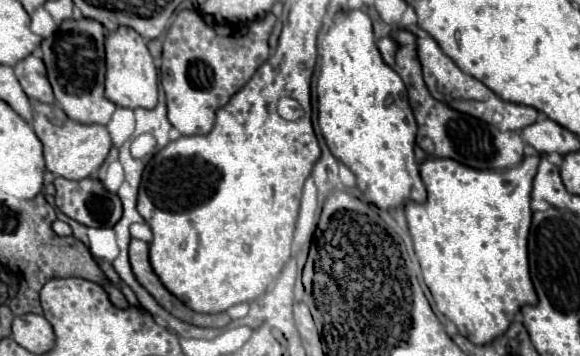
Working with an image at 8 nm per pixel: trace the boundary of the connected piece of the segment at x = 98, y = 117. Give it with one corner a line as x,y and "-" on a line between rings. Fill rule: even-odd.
86,17
62,21
54,37
42,41
44,65
56,103
74,121
106,125
116,111
116,105
104,97
104,43
104,27
98,21

